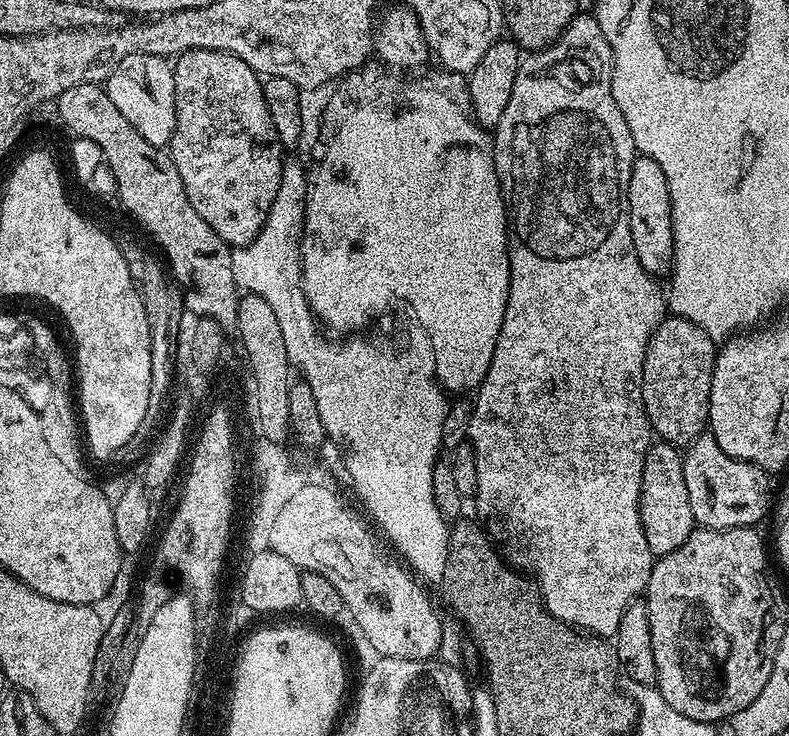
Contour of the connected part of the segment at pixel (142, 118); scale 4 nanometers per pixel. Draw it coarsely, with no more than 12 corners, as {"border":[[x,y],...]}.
{"border":[[130,54],[108,75],[110,102],[150,146],[171,145],[172,64]]}

